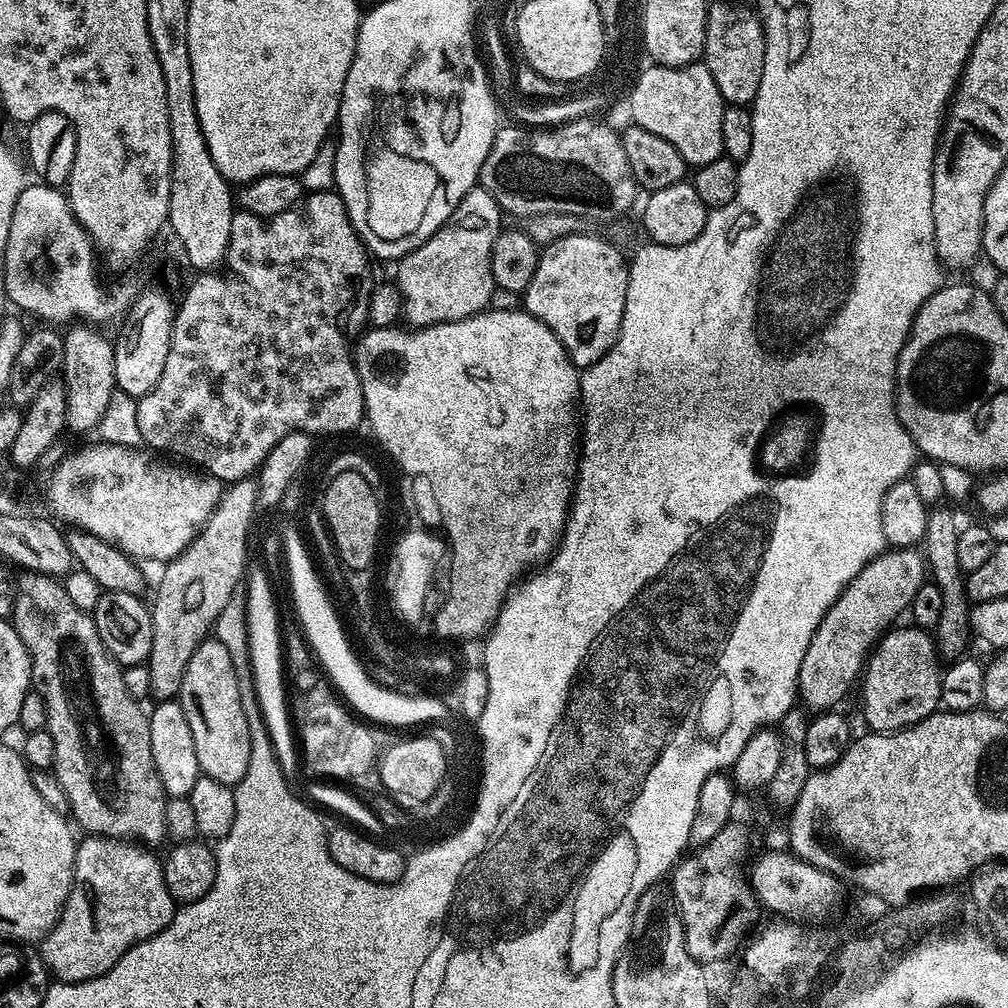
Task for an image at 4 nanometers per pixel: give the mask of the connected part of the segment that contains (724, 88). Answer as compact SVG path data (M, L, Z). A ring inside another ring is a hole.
M715 2L709 3L708 6L702 63L710 70L714 82L718 82L718 90L725 105L751 105L762 82L762 66L766 62L764 25L760 23L759 15L749 8L743 8L740 4Z

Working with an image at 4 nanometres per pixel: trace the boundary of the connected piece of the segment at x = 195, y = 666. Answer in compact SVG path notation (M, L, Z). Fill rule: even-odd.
M209 638L194 650L194 658L186 666L186 674L182 678L178 702L186 714L186 722L190 722L190 734L194 734L194 754L198 754L198 766L201 773L214 782L222 782L229 786L239 784L246 774L246 766L250 766L250 726L246 718L246 710L242 710L242 698L238 694L238 674L234 674L234 662L230 662L230 650L222 646L222 642Z

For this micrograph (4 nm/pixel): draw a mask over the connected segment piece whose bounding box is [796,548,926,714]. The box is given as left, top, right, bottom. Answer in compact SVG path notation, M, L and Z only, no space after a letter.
M911 548L881 552L848 583L820 620L798 670L798 700L809 713L819 714L839 705L836 703L851 690L852 683L857 683L874 645L897 623L896 616L911 609L914 594L925 583L925 561Z

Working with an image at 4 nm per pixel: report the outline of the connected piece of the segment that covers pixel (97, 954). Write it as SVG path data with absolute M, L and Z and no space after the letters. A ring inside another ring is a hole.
M85 835L76 845L76 865L74 866L74 878L72 879L72 889L68 892L68 897L64 903L63 910L60 911L60 917L56 919L56 924L48 932L43 940L39 941L38 951L40 957L44 959L44 965L48 967L49 973L57 981L65 984L77 984L83 980L93 980L102 974L106 974L111 968L122 958L122 954L133 951L136 945L149 940L151 936L159 936L164 928L168 927L170 921L174 919L174 901L170 890L166 890L166 882L164 881L164 870L161 861L156 860L155 851L149 850L147 847L141 846L139 843L133 842L131 839L105 838L103 836Z

